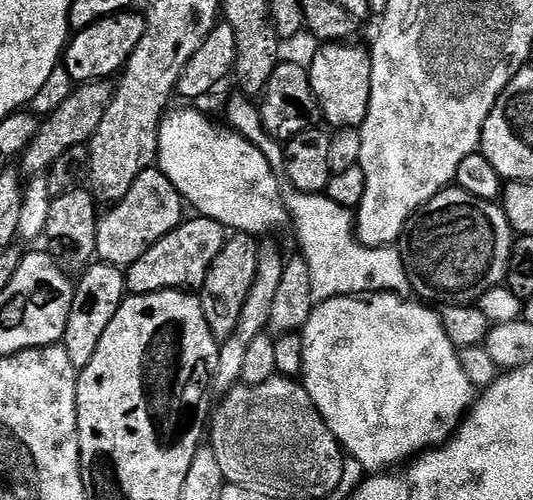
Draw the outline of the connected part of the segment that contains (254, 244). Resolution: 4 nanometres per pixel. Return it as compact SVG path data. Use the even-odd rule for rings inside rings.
M235 232L227 236L220 255L216 255L204 279L200 290L204 319L208 319L208 327L220 343L233 334L240 320L241 308L244 307L245 299L248 298L253 279L256 277L259 246L259 238L253 233Z

